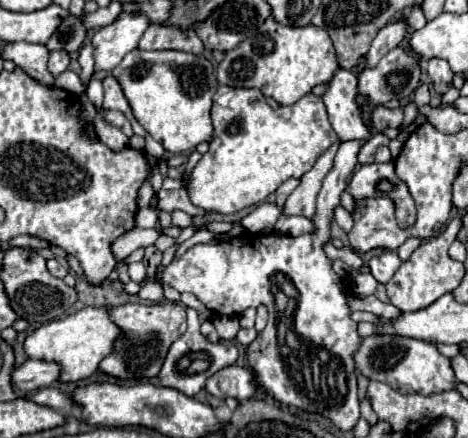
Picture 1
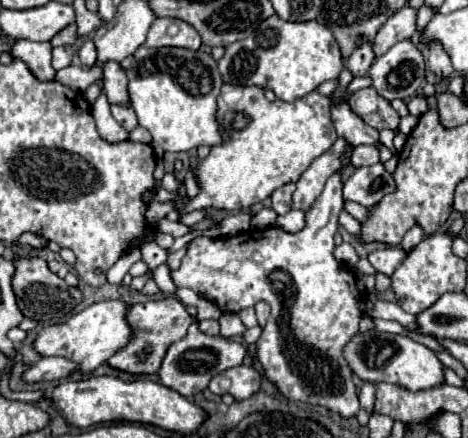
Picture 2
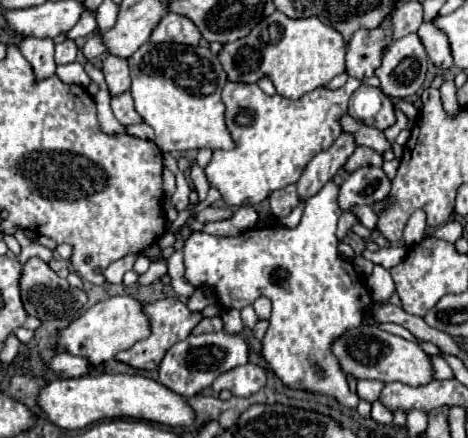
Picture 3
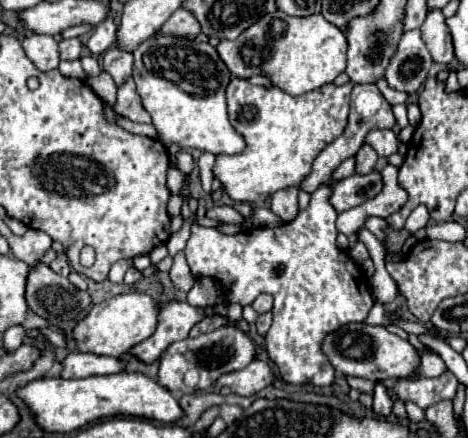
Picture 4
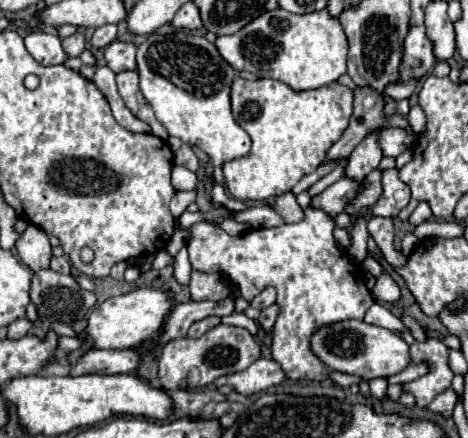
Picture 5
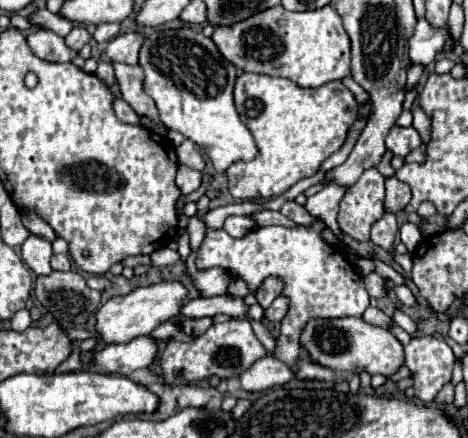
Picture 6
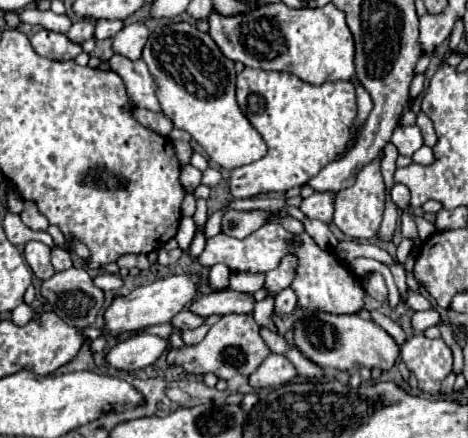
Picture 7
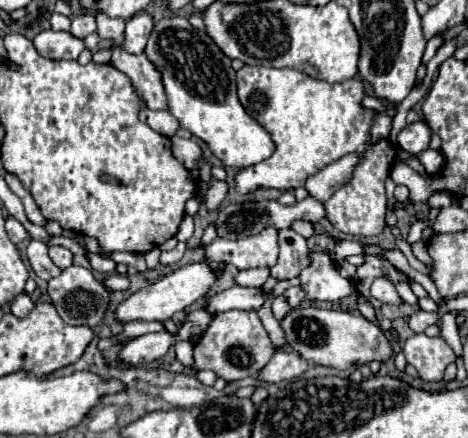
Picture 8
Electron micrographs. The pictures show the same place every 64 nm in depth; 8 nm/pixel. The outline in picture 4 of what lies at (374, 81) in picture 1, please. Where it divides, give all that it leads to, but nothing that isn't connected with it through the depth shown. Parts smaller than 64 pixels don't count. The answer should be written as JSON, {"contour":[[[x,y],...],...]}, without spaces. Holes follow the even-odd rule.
{"contour":[[[420,30],[404,32],[396,56],[390,60],[390,66],[386,70],[386,82],[396,90],[412,94],[424,84],[432,62],[434,60],[424,46]]]}

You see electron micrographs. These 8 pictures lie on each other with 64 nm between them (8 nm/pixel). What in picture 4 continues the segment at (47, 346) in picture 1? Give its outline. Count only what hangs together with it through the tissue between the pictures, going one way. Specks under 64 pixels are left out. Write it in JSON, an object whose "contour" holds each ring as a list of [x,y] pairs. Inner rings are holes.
{"contour":[[[128,292],[94,304],[88,316],[74,328],[72,336],[80,352],[94,352],[106,356],[122,356],[136,344],[144,342],[156,330],[156,320],[160,314],[158,302],[144,292]]]}

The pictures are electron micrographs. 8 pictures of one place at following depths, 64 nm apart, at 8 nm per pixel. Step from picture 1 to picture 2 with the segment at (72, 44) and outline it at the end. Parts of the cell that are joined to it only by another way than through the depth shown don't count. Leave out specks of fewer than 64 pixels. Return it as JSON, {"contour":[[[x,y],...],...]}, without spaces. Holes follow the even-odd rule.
{"contour":[[[76,24],[66,26],[64,30],[60,30],[60,32],[50,40],[50,44],[52,44],[52,46],[66,46],[66,44],[74,44],[74,40],[76,40]]]}

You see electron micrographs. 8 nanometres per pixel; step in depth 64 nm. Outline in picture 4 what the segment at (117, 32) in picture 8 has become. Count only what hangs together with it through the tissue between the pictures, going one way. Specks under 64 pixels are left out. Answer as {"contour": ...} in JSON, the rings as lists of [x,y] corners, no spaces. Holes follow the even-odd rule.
{"contour":[[[104,20],[100,26],[94,28],[90,40],[88,40],[88,48],[94,56],[106,52],[110,46],[116,44],[116,24],[112,20]]]}

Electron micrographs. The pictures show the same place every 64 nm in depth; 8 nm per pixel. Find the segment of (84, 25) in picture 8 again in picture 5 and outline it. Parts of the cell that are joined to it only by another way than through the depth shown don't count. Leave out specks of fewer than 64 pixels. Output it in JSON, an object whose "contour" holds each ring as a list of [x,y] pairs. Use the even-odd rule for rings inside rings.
{"contour":[[[78,30],[76,34],[68,36],[62,40],[62,46],[66,50],[66,54],[72,58],[72,56],[80,56],[80,52],[86,48],[86,36],[82,30]]]}

